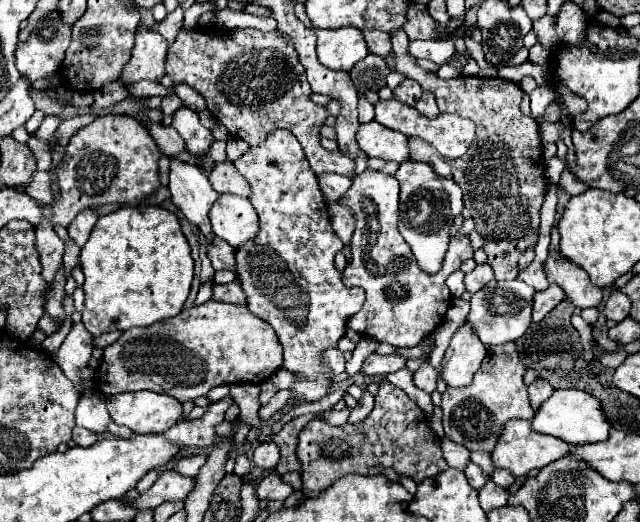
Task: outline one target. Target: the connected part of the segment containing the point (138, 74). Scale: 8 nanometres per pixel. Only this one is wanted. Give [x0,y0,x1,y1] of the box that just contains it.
[118,25,168,87]

